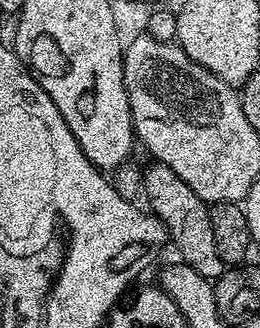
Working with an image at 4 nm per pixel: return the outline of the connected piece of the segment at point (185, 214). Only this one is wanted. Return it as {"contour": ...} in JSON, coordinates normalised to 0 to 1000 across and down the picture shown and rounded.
{"contour":[[[585,494],[581,512],[550,534],[550,570],[581,604],[573,640],[604,659],[615,680],[642,698],[654,738],[692,765],[700,799],[738,811],[773,841],[823,857],[858,835],[865,805],[835,771],[835,732],[819,726],[819,674],[812,671],[812,631],[785,619],[665,515],[631,497]]]}

